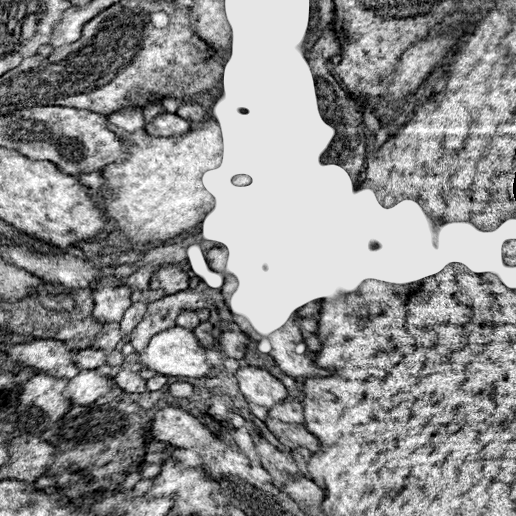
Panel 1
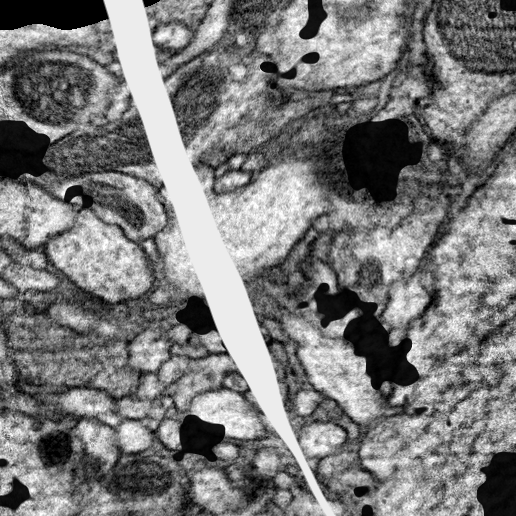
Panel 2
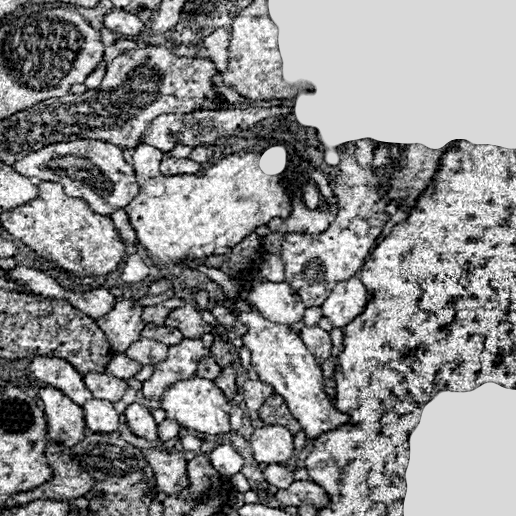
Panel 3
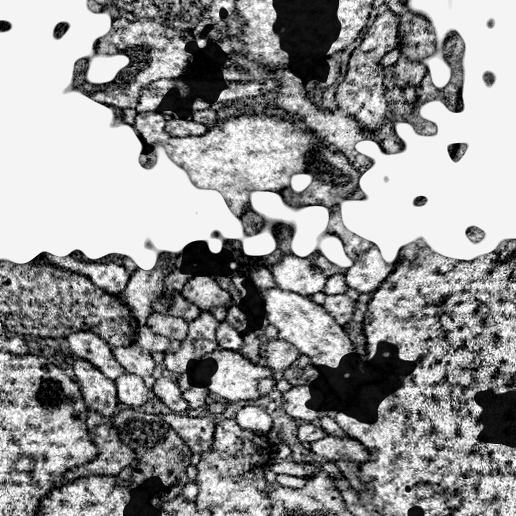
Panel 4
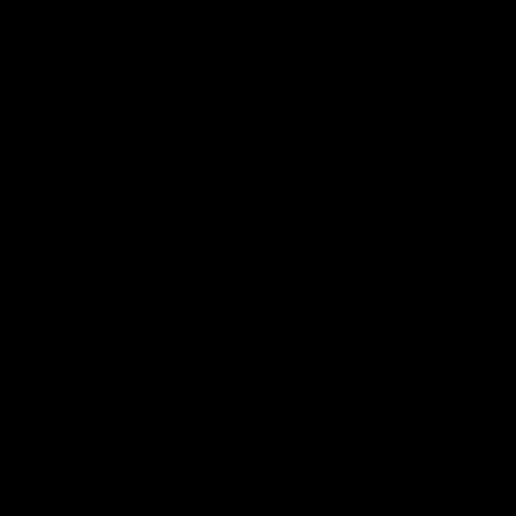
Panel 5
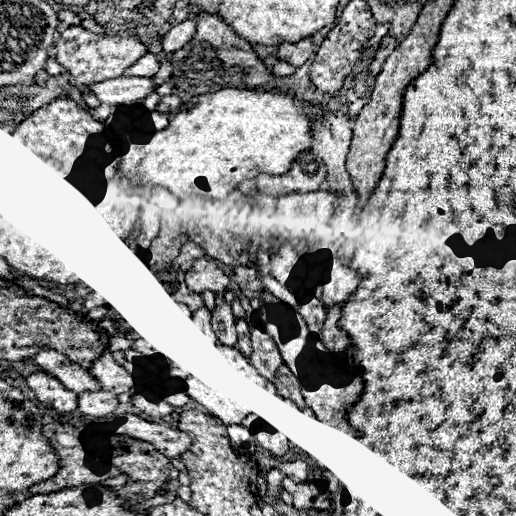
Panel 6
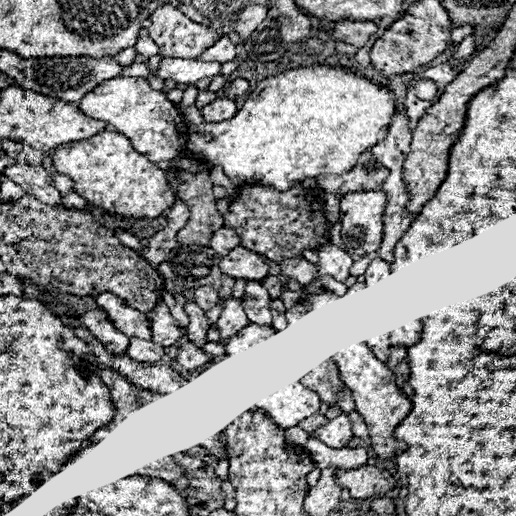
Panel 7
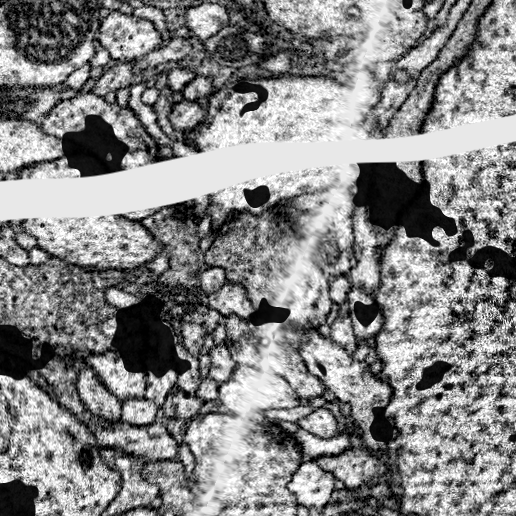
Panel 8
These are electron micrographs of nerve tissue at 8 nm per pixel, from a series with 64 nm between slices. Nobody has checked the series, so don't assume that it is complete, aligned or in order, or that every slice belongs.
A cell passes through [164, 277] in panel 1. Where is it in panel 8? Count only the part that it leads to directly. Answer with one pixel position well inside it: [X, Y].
[232, 298]

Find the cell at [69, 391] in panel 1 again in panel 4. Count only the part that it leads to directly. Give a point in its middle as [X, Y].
[131, 388]

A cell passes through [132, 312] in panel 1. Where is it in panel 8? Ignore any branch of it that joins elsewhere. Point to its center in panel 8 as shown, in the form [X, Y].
[193, 336]

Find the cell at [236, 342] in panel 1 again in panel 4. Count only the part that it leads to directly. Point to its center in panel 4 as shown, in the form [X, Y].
[280, 355]

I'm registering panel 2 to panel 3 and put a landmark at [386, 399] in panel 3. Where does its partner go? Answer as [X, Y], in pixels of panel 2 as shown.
[445, 389]

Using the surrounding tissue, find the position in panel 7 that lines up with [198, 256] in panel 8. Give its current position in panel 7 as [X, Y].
[215, 213]

